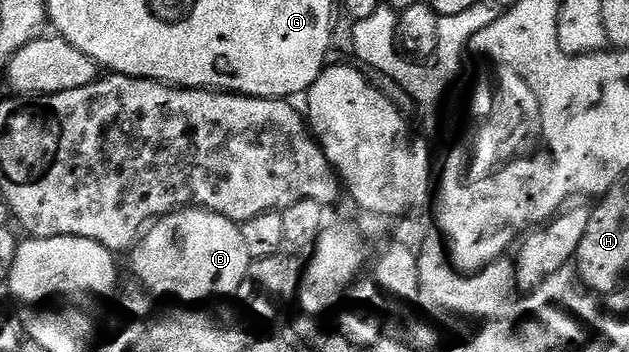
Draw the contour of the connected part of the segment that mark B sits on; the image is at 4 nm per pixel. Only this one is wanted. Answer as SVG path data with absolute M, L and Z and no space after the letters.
M185 207L183 209L175 210L175 218L169 219L167 215L155 220L141 234L140 238L136 240L134 246L131 248L130 256L132 255L132 271L137 275L139 282L143 285L144 289L150 292L153 296L161 297L160 295L169 295L169 300L179 301L184 305L204 305L207 299L220 299L223 295L228 297L235 296L238 285L242 285L242 277L246 277L246 269L250 269L252 258L246 249L246 241L242 241L242 233L240 232L240 224L232 219L219 215L214 211L205 210L202 207Z

